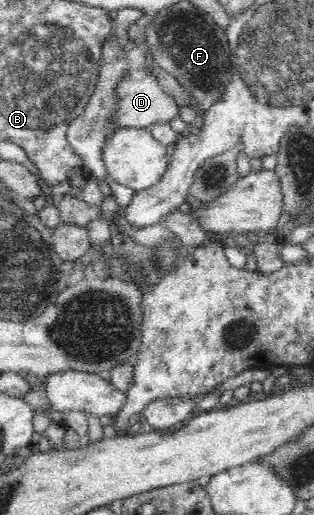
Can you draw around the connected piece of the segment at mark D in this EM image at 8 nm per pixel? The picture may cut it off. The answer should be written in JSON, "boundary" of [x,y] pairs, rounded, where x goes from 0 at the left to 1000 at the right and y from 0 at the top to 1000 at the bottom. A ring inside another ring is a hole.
{"boundary":[[[430,128],[417,134],[411,146],[385,157],[373,183],[385,192],[385,208],[369,217],[376,221],[366,235],[385,249],[462,250],[494,241],[541,239],[576,221],[576,208],[561,200],[557,188],[525,179],[510,150],[487,144],[481,130]]]}

